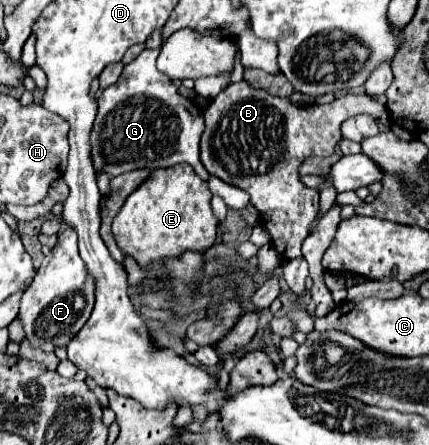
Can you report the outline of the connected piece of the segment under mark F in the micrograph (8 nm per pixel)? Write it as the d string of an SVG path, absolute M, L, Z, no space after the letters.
M66 227L58 235L58 243L48 257L44 257L36 277L22 295L20 315L30 339L36 347L44 351L54 351L56 347L66 347L68 341L84 327L92 309L94 309L94 289L96 279L86 271L84 261L78 253L78 235L72 227Z

